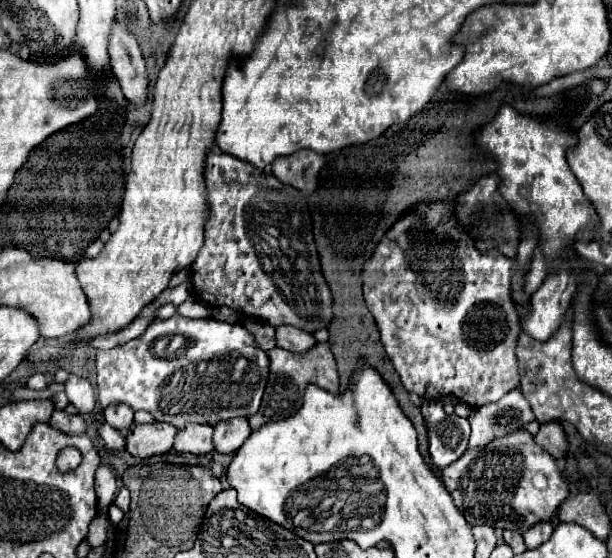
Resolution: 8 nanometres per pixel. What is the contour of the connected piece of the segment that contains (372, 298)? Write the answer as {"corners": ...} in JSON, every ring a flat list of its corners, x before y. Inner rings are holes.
{"corners":[[446,200,440,202,432,202,432,204,418,204,412,212,404,214,382,238,382,242,378,244,374,256,364,264,364,298,366,304,378,324,380,330,380,340,384,344,386,356,392,360,396,372,400,374,400,380,404,384,404,388,408,392,418,394,420,398,458,398,464,400,470,408,480,408,484,404,490,402,498,402,506,392,518,388,520,382,520,374,518,374,518,360,516,360,516,340,518,340,518,332,520,332,520,322,518,322,518,312,514,308,514,304,510,302,510,268,512,262,508,258,504,258,500,252,492,250,488,254,480,254,474,246,474,240,462,230,458,228,458,224,454,220,450,220,450,212,446,212,450,208,446,208]]}

